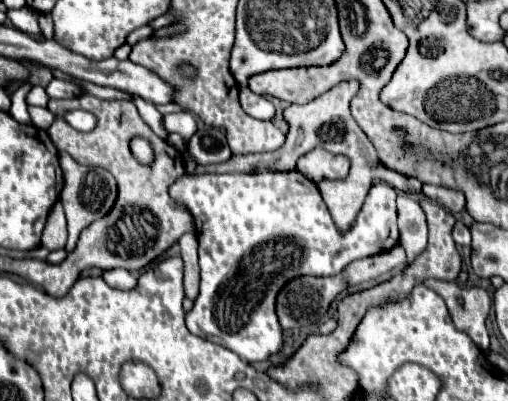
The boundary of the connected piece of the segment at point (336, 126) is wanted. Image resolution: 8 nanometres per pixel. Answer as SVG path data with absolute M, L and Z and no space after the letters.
M349 79L349 81L343 81L343 83L335 85L333 89L329 89L327 93L319 95L317 99L313 99L313 101L309 101L305 105L291 105L289 109L285 109L285 119L289 123L289 133L287 133L287 139L285 139L285 143L283 143L281 149L277 149L273 153L233 155L229 161L225 161L224 163L208 166L198 165L194 174L289 171L295 169L297 159L301 155L309 153L315 147L323 147L325 151L345 155L351 162L348 176L341 181L323 180L317 184L317 188L325 204L329 207L331 217L335 219L337 227L345 231L355 221L355 215L359 213L359 209L363 205L363 199L365 199L369 187L373 185L373 179L387 181L395 189L421 189L421 185L415 185L415 179L413 177L405 177L405 175L395 173L395 171L387 169L385 165L381 165L373 143L359 129L357 121L351 117L351 111L349 111L349 103L351 103L351 99L355 97L357 91L359 91L359 81L357 79Z

